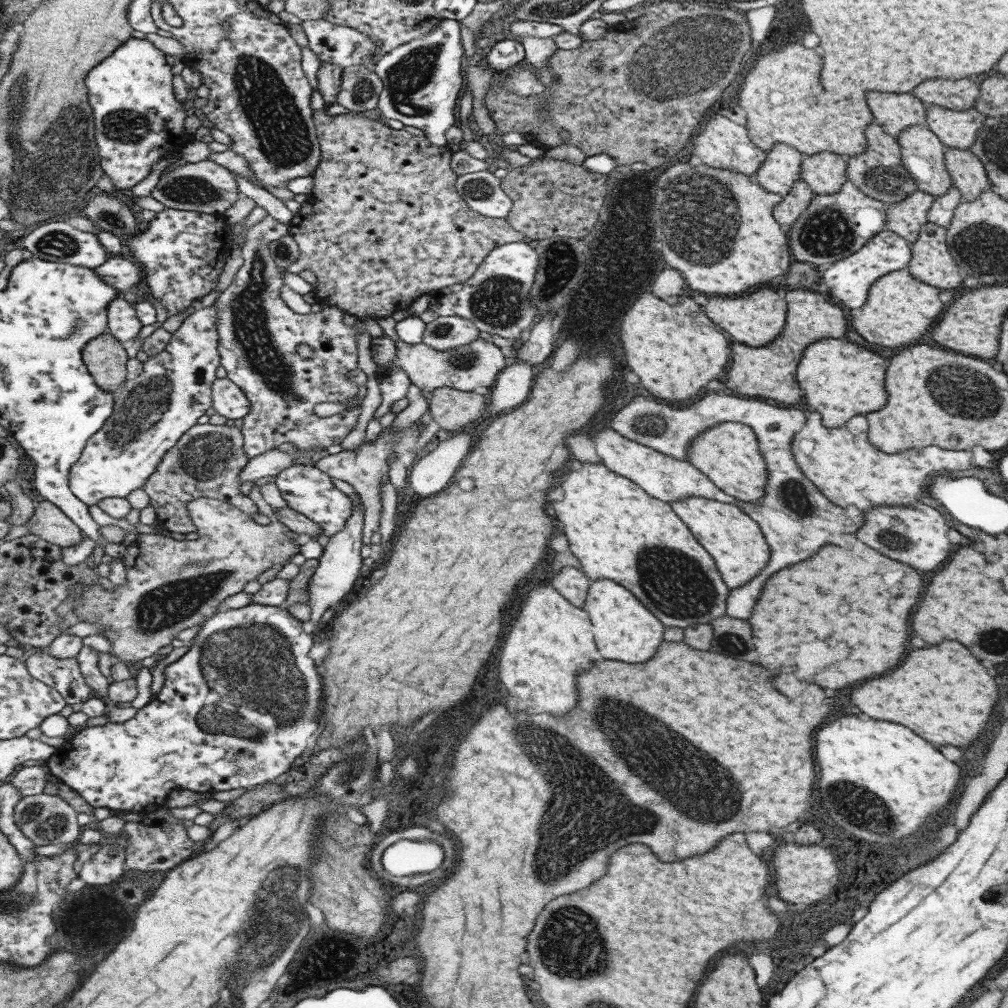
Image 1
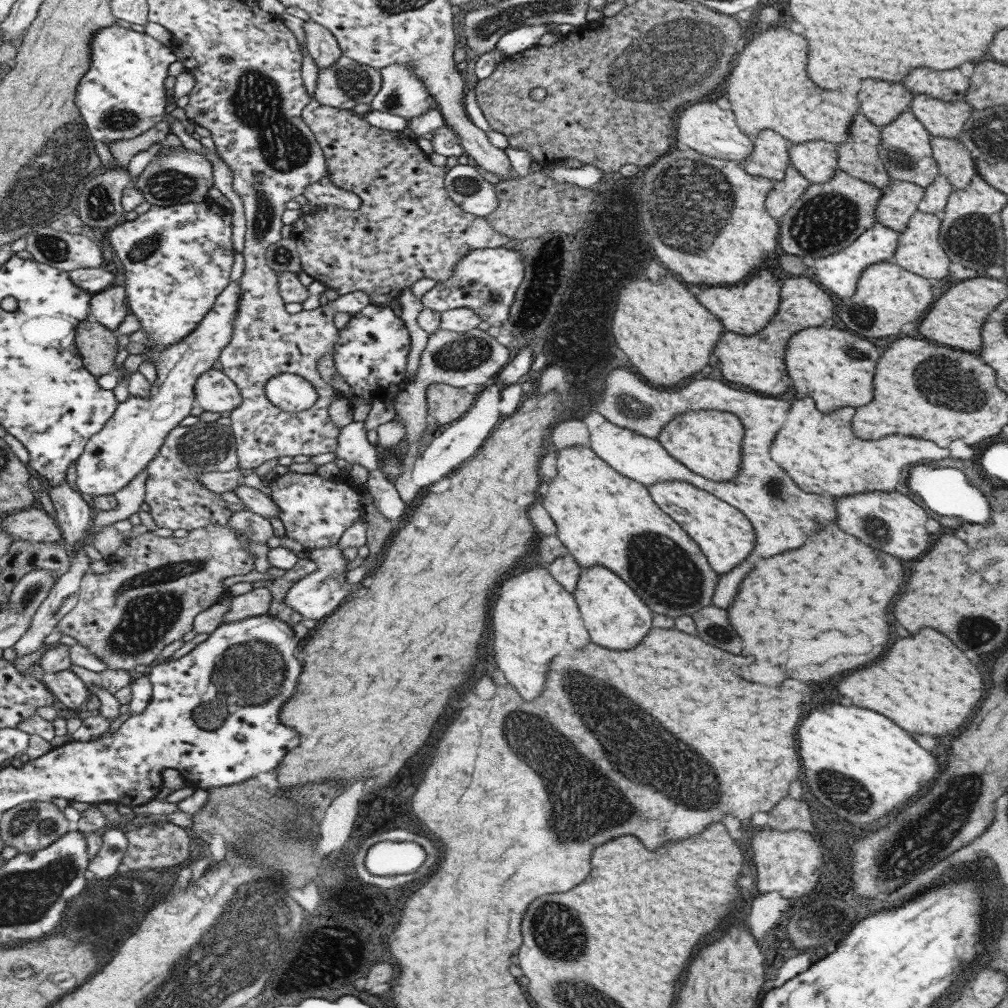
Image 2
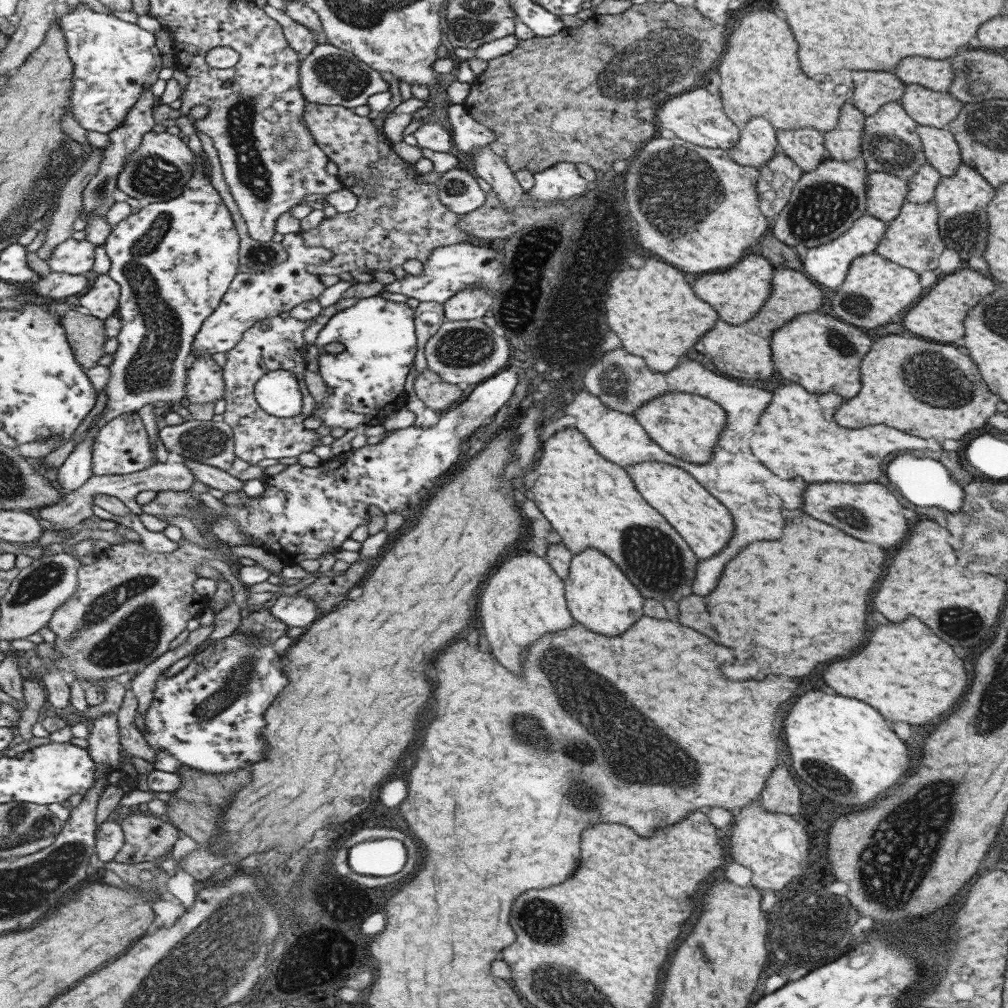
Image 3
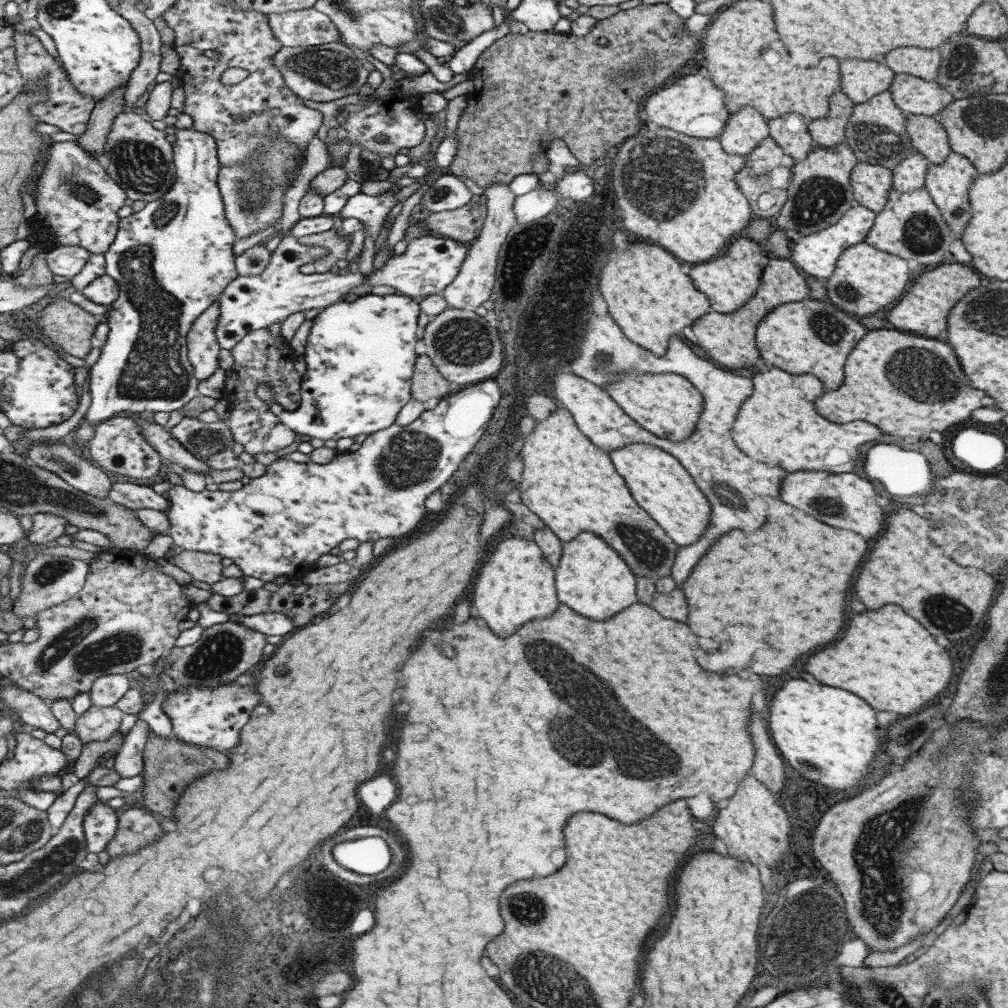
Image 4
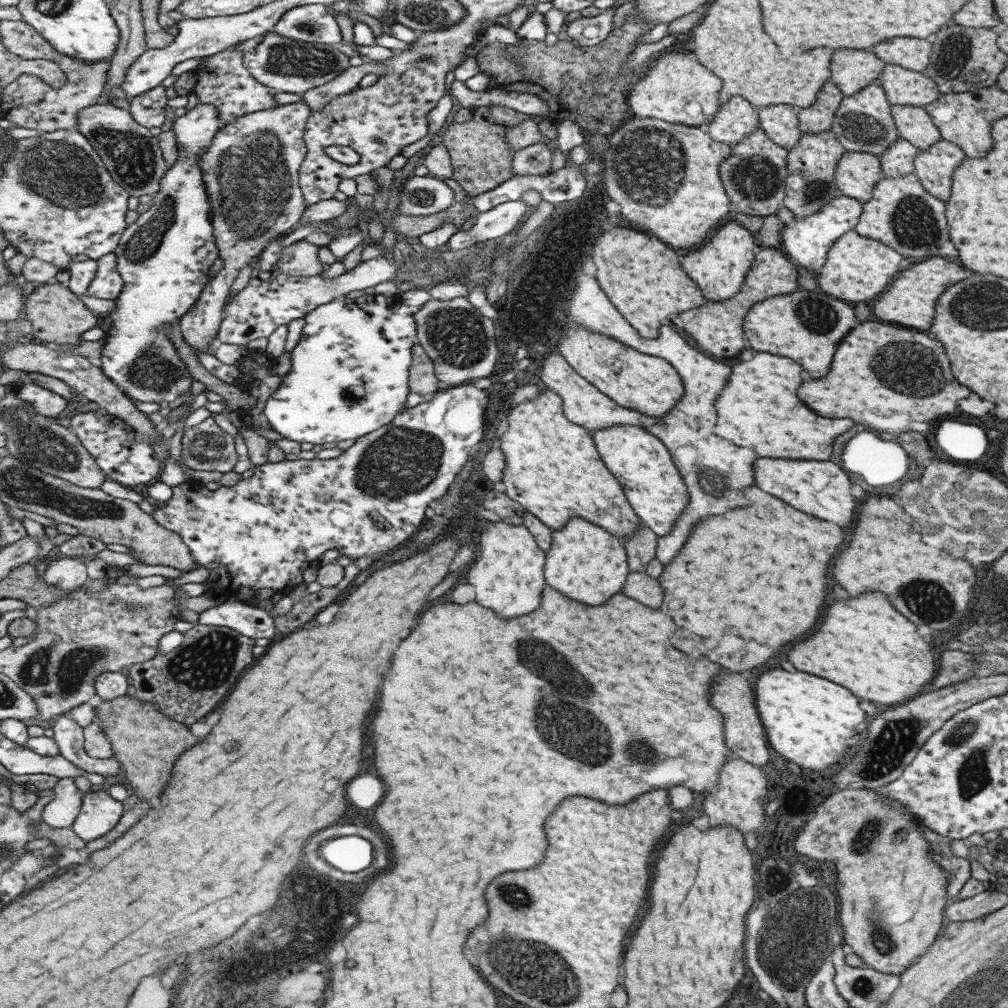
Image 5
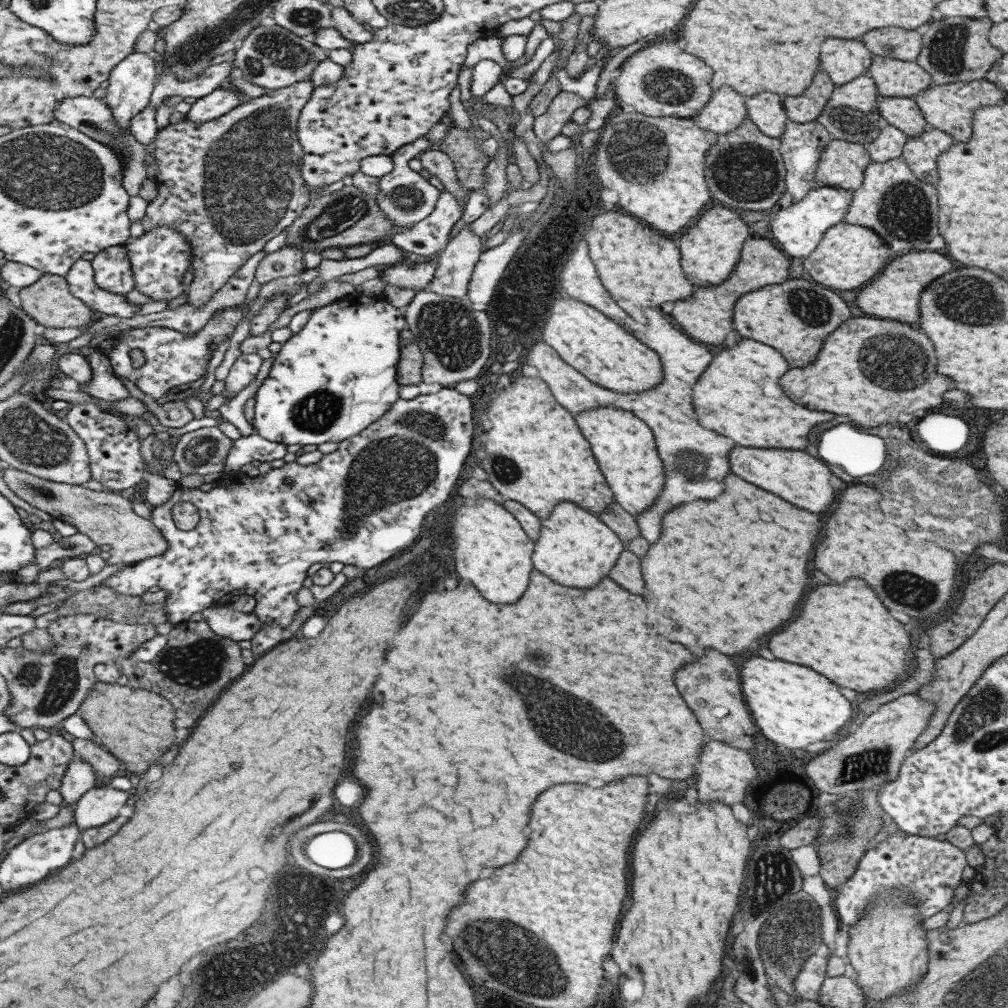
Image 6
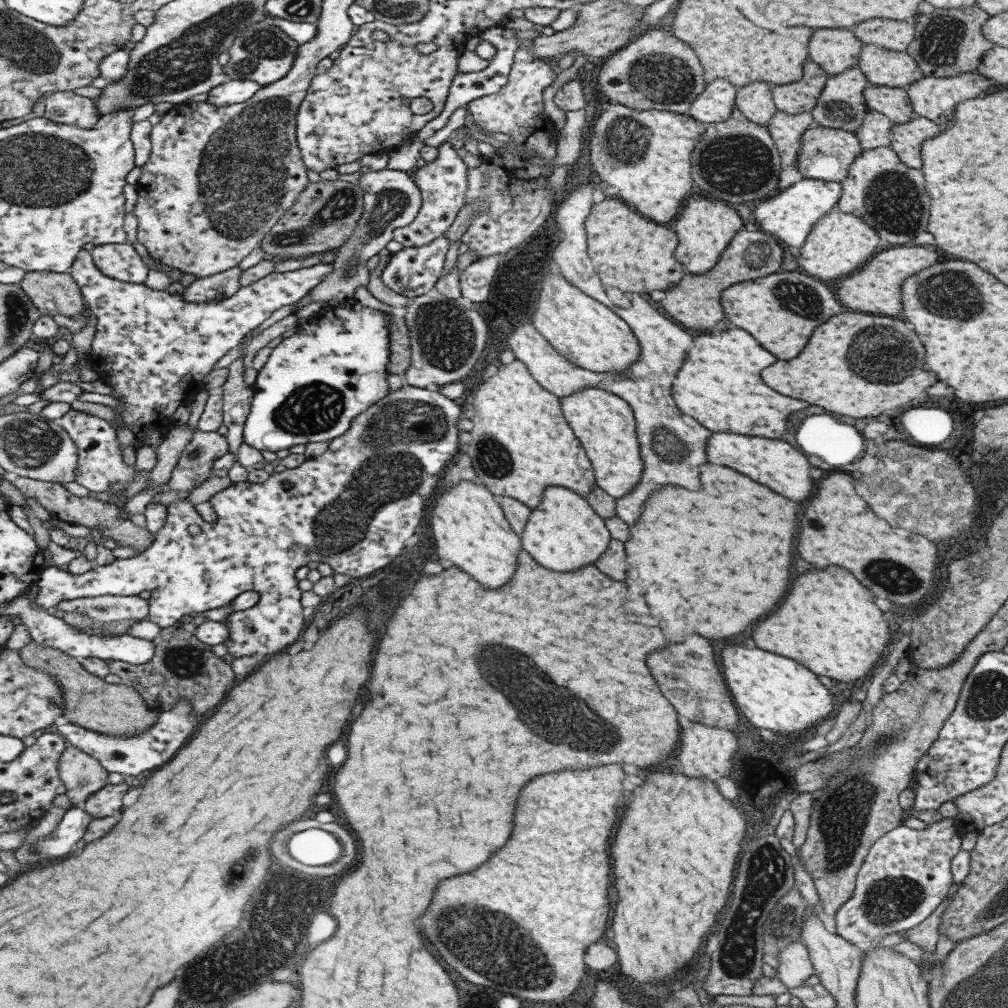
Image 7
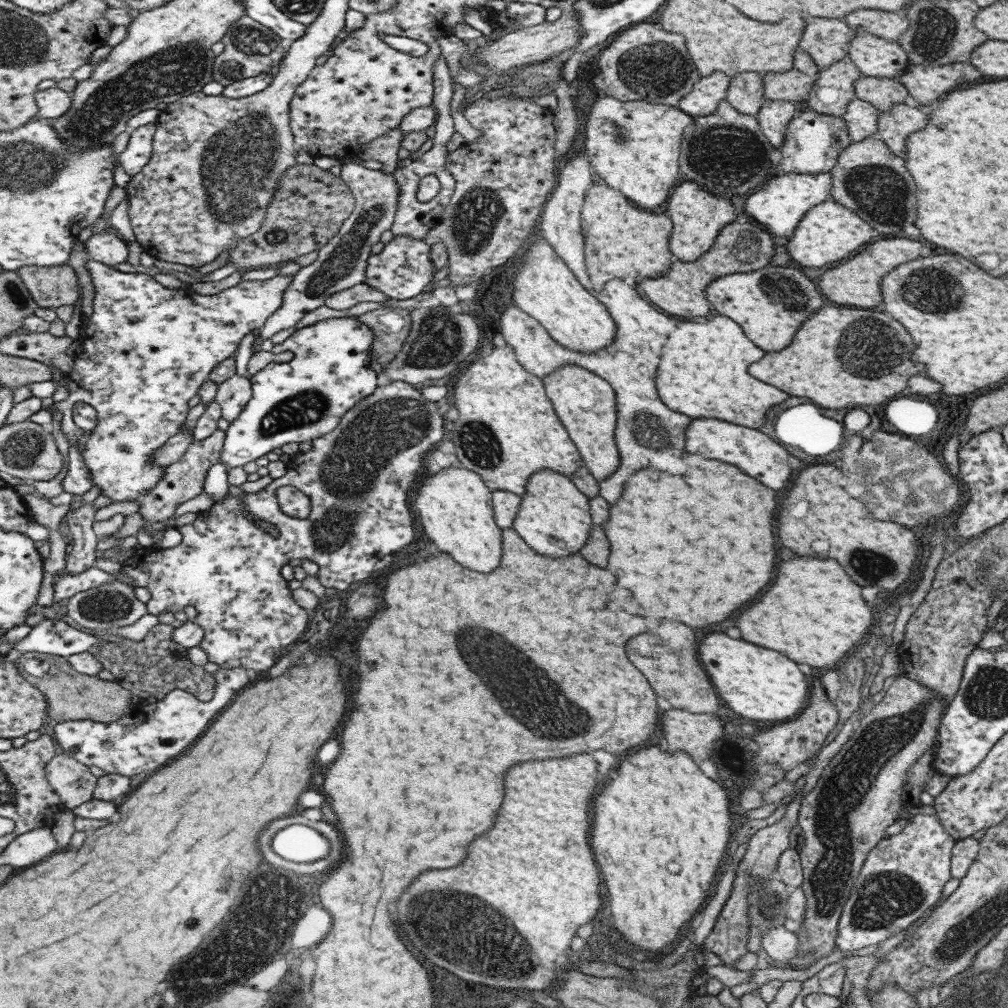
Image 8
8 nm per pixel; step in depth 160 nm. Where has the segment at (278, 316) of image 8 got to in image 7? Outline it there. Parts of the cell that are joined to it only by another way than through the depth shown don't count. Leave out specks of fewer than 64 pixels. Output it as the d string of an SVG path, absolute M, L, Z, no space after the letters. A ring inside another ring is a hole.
M381 169L362 172L356 185L363 191L362 211L358 222L355 223L347 240L333 249L335 258L330 263L331 272L323 277L319 284L313 286L313 289L309 290L309 294L300 298L291 314L309 302L345 301L353 297L355 289L359 286L366 287L369 278L367 260L373 255L377 255L379 250L392 239L393 230L407 226L419 210L419 189L407 171Z

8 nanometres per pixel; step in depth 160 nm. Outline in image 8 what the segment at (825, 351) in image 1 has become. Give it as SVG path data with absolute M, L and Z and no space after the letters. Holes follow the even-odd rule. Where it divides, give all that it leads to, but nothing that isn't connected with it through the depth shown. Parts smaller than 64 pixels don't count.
M772 264L753 270L745 274L729 274L713 280L708 287L705 287L705 297L709 302L711 310L716 310L719 315L733 320L757 348L764 351L781 350L793 340L793 334L805 322L809 314L813 314L822 306L837 306L825 299L813 286L813 282L808 280L802 272L791 268L774 266Z

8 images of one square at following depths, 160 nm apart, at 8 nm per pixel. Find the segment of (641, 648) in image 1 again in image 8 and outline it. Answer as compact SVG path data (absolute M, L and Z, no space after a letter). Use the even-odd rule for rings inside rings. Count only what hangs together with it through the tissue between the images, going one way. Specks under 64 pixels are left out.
M541 469L528 476L525 492L513 517L512 529L531 550L547 558L577 553L589 538L588 498L579 492L570 478L554 470Z

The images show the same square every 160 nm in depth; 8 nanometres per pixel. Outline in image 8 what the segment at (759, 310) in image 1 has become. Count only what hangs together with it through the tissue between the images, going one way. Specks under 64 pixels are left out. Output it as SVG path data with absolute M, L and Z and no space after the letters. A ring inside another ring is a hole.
M679 181L669 193L662 211L669 217L672 229L668 238L668 248L673 259L681 262L697 260L712 244L719 229L733 220L735 208L731 208L728 199L717 198L717 195L705 192L694 182Z

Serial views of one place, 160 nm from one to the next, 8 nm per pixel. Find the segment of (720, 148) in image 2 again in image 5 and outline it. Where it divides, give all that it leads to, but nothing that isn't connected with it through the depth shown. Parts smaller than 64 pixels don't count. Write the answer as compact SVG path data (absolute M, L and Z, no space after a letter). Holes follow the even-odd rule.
M670 50L669 52L653 55L649 66L637 80L631 89L627 92L626 106L629 115L637 115L643 118L656 118L659 121L670 122L674 125L685 125L688 127L705 128L717 114L720 105L718 92L721 86L721 80L715 76L709 69L706 69L700 62L695 61L693 53L680 54Z

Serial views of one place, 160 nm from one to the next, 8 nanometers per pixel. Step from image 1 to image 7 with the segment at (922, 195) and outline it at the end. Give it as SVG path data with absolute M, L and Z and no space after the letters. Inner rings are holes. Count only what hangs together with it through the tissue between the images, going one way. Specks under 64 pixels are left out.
M812 123L800 138L800 150L796 154L795 168L802 178L840 183L846 177L848 166L861 152L859 141L852 132L830 129Z

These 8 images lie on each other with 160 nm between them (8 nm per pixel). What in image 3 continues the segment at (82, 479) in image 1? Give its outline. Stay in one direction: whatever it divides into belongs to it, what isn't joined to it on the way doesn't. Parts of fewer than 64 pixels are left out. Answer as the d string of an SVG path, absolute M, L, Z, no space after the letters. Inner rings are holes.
M300 231L283 235L281 246L287 251L287 260L261 273L241 272L233 279L232 286L225 294L221 305L212 314L197 334L193 344L195 354L214 354L228 352L235 349L245 334L257 322L277 316L280 312L287 312L301 302L318 299L325 286L316 275L307 271L309 265L319 265L331 259L331 251L323 247L305 244ZM126 413L108 422L93 443L94 475L133 474L145 470L156 463L156 458L147 443L143 420L137 413Z

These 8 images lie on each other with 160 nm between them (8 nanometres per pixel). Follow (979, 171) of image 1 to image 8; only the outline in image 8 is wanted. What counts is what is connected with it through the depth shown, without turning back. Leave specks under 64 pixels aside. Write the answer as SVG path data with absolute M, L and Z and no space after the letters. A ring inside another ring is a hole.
M860 76L853 81L853 90L855 98L869 102L879 113L889 112L895 103L913 103L906 88L890 78Z

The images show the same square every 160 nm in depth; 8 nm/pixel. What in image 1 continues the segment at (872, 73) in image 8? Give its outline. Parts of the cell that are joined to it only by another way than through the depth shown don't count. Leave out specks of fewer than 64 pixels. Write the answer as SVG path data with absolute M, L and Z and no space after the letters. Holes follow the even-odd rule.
M936 104L924 105L926 127L945 147L968 150L986 119L984 114L973 108L954 111Z

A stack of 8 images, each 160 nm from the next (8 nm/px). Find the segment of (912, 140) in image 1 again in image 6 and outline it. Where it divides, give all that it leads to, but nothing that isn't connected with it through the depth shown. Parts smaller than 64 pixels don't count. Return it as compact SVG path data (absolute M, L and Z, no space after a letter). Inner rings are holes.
M868 74L857 76L844 85L834 87L816 121L825 127L833 139L861 143L862 145L868 143L876 137L876 133L883 124L886 124L878 111L876 96L873 79Z

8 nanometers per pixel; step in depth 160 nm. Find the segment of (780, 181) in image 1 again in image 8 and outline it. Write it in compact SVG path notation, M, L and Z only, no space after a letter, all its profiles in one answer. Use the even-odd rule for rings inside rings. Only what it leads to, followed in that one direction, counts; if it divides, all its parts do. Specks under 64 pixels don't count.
M715 71L706 77L699 77L692 89L684 94L676 107L690 117L704 117L713 114L717 104L726 95L729 77L721 71Z

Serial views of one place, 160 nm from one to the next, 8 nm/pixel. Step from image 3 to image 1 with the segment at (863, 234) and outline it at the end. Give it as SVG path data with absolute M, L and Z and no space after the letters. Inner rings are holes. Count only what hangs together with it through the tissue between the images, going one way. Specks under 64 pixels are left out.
M890 230L874 234L857 252L820 269L819 285L849 309L859 309L865 302L869 288L882 274L907 268L911 260L909 243Z

